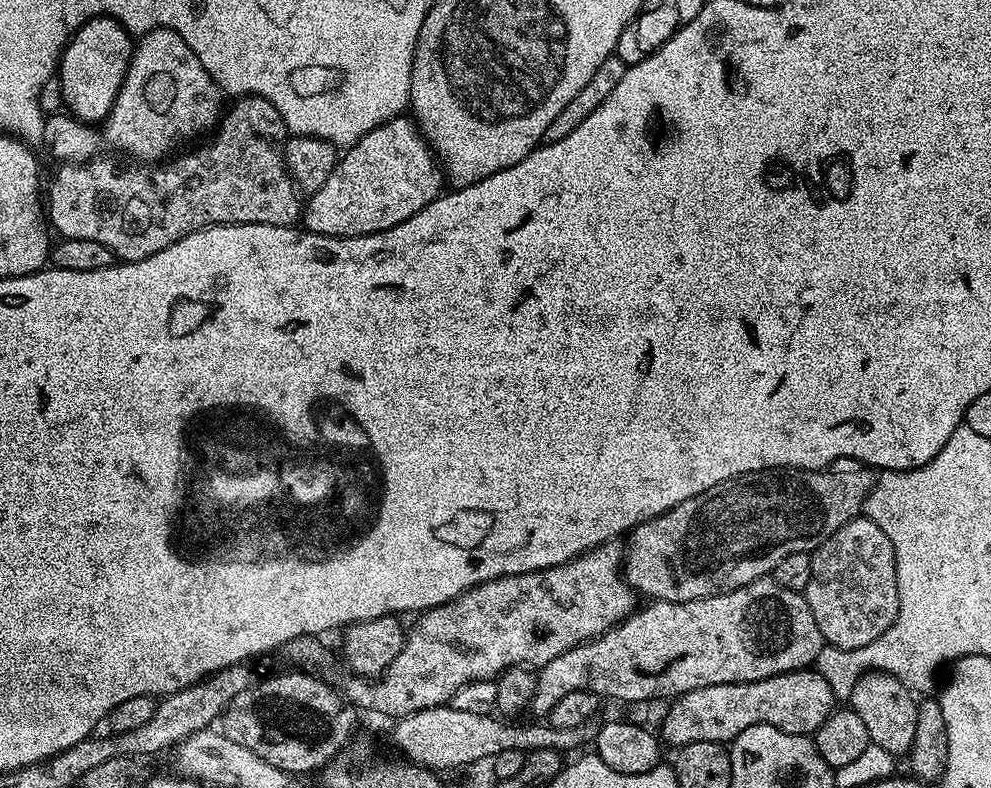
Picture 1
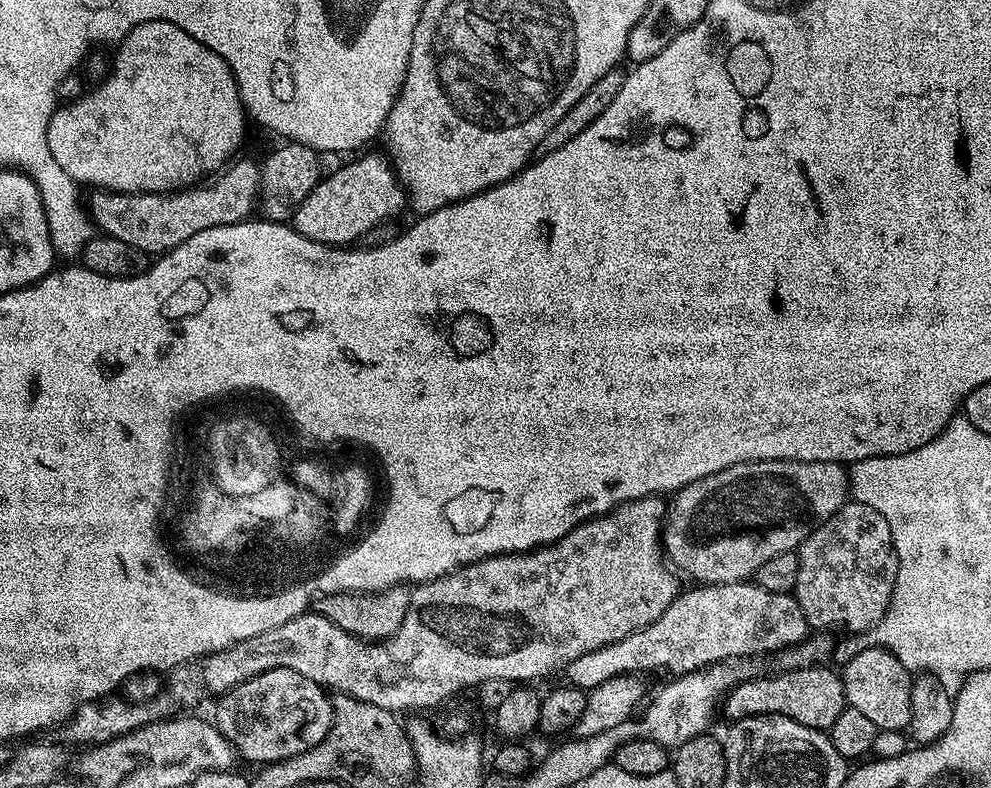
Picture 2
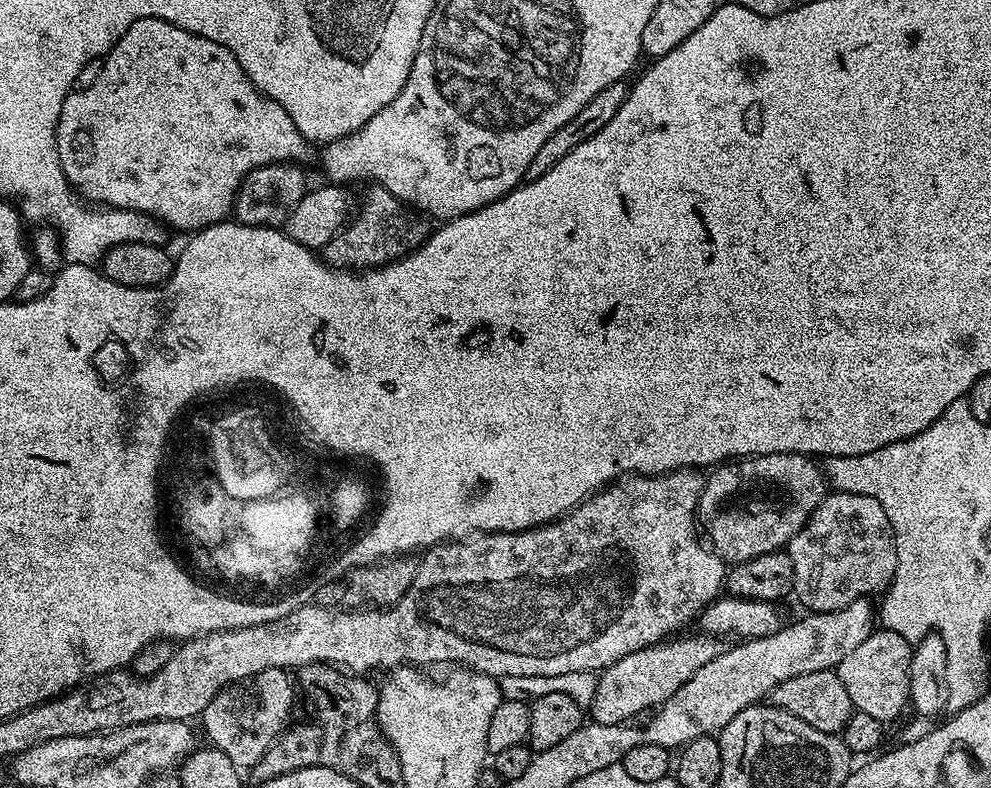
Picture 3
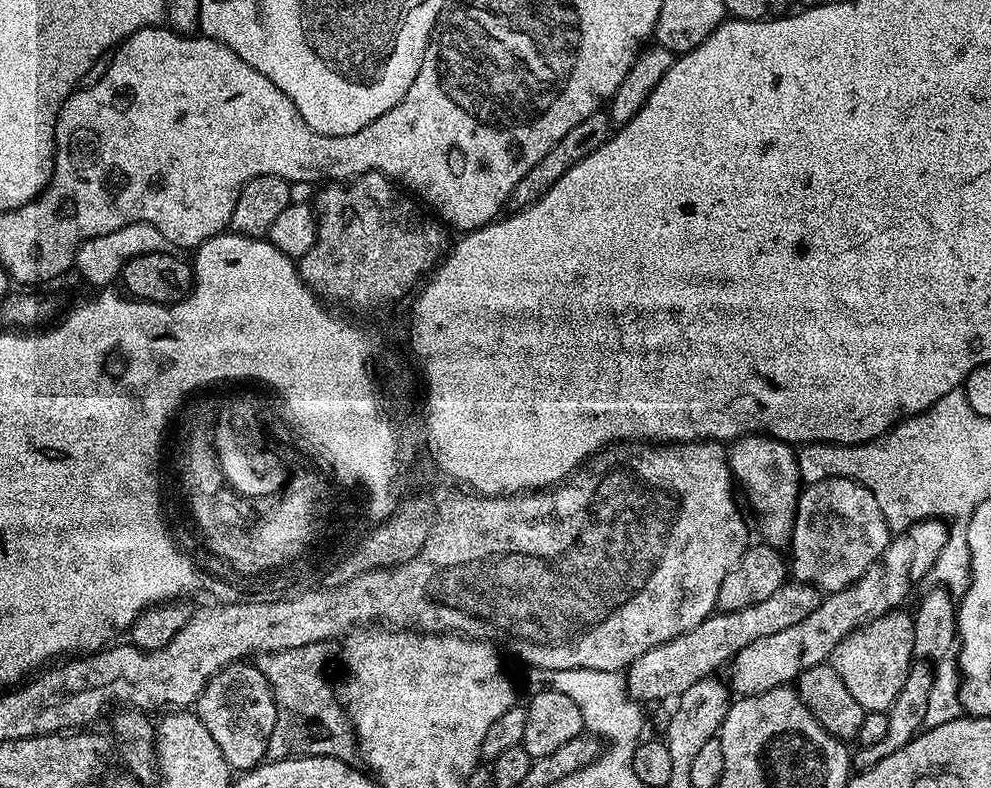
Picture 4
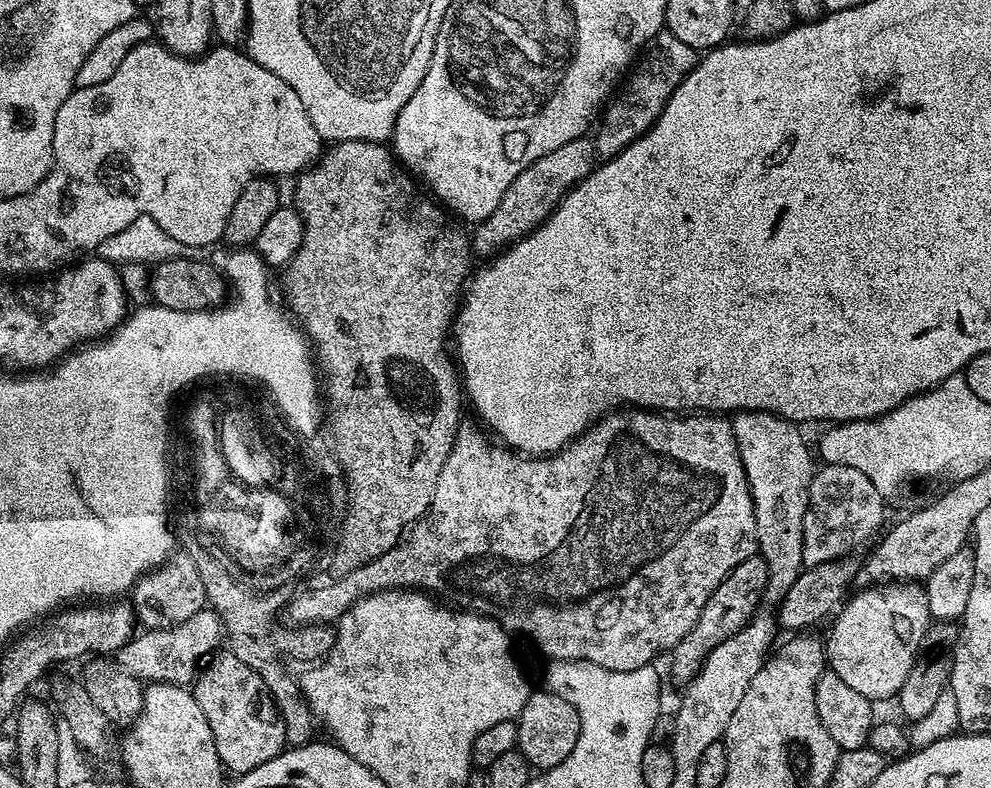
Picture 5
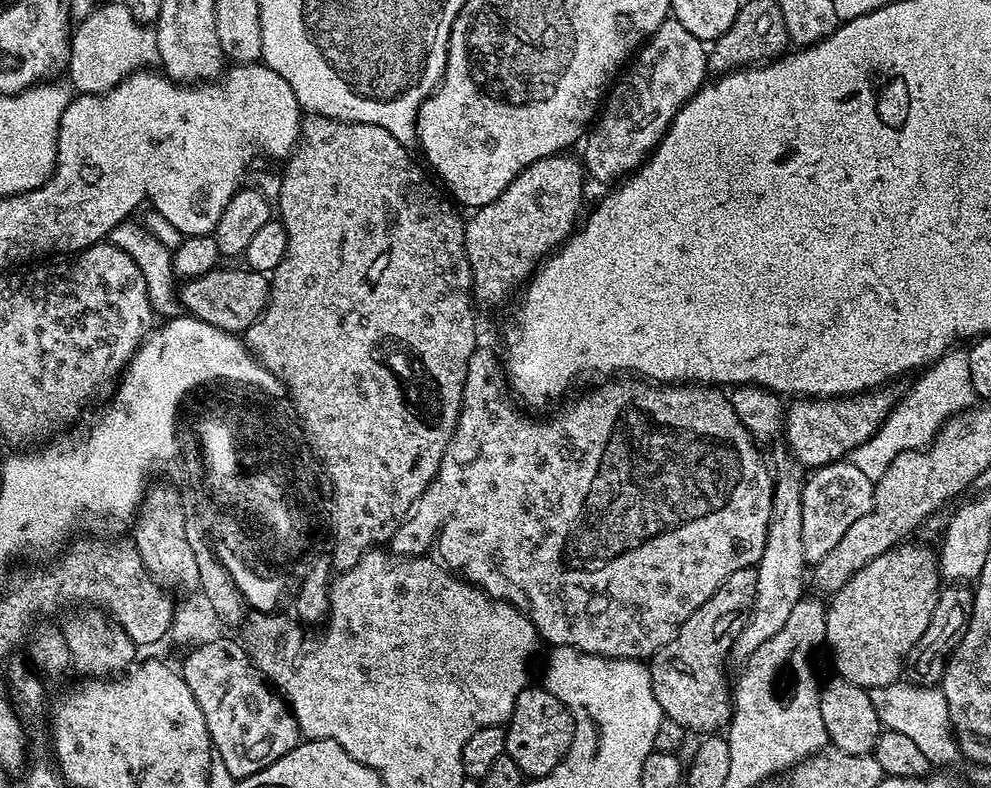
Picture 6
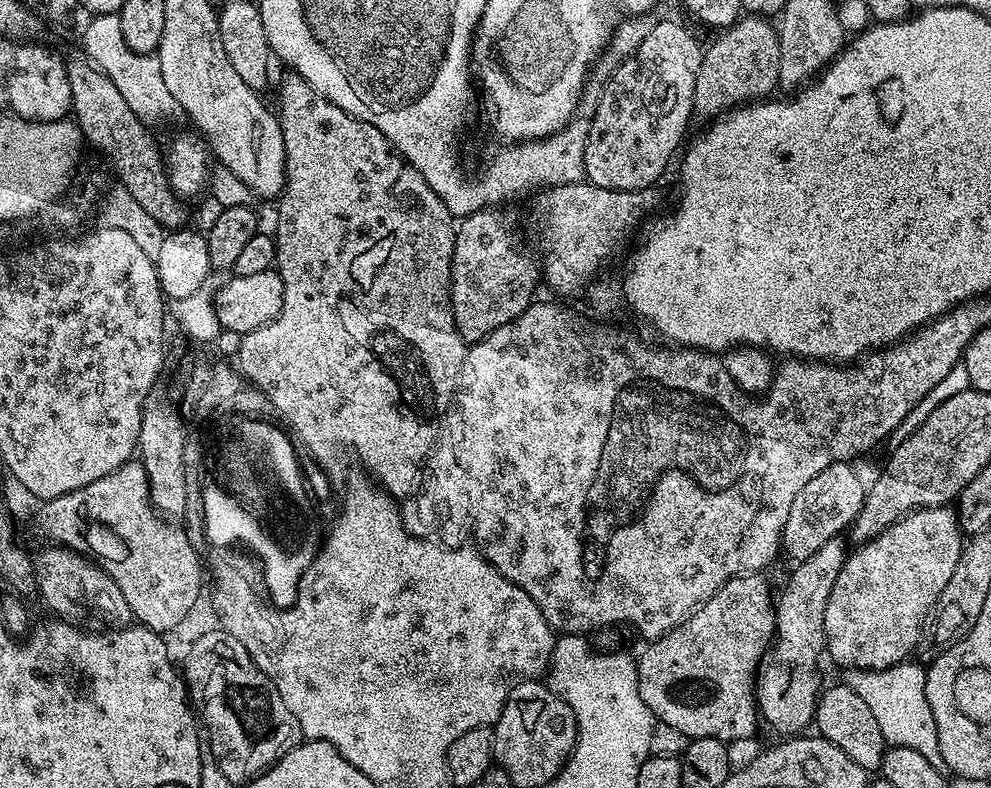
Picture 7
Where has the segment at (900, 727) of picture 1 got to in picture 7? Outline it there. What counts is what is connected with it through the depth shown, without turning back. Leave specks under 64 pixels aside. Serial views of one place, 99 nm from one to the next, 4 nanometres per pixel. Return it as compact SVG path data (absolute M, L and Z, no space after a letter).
M937 506L917 508L882 530L882 534L849 551L844 568L838 574L838 582L834 582L834 590L830 590L830 602L826 602L824 643L827 655L832 655L833 662L841 664L844 670L889 668L905 663L911 657L908 655L921 643L926 621L942 590L946 590L946 582L950 582L965 543L957 513L951 507Z

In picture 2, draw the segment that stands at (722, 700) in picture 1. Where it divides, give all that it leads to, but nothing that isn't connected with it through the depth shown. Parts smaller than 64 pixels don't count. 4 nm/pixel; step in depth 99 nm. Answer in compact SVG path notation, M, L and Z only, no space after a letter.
M825 666L794 668L777 671L777 676L764 676L743 680L734 688L729 688L722 701L722 712L735 722L751 716L785 716L821 730L830 730L846 706L844 682L839 671L831 672Z

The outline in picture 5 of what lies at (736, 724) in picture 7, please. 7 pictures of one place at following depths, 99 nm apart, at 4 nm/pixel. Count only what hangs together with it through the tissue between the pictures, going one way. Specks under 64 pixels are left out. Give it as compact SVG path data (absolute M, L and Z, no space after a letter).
M759 554L746 558L746 562L738 562L738 566L734 566L734 570L730 570L730 574L726 574L726 578L720 583L718 590L714 590L714 594L710 594L698 622L694 622L694 626L690 630L690 634L686 634L686 638L682 638L682 642L678 642L670 653L674 679L689 682L695 678L700 667L703 666L708 652L726 642L731 635L734 635L756 615L764 598L766 584L767 566Z

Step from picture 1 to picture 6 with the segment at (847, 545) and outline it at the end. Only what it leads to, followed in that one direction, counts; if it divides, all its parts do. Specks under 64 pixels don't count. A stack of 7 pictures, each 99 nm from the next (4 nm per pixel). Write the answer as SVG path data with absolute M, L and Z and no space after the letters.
M833 462L817 468L803 481L802 504L802 551L805 565L814 566L830 554L830 550L842 534L872 508L874 482L850 462Z

